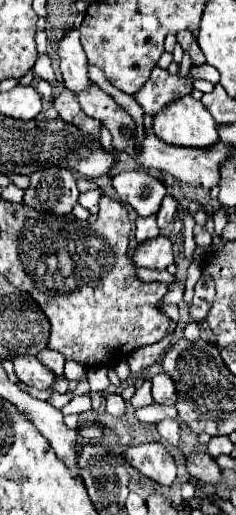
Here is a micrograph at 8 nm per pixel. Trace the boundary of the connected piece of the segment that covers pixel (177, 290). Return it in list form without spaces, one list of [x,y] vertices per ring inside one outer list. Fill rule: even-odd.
[[[175,281],[171,286],[169,286],[168,293],[163,298],[163,304],[176,304],[179,305],[183,301],[184,286]]]

